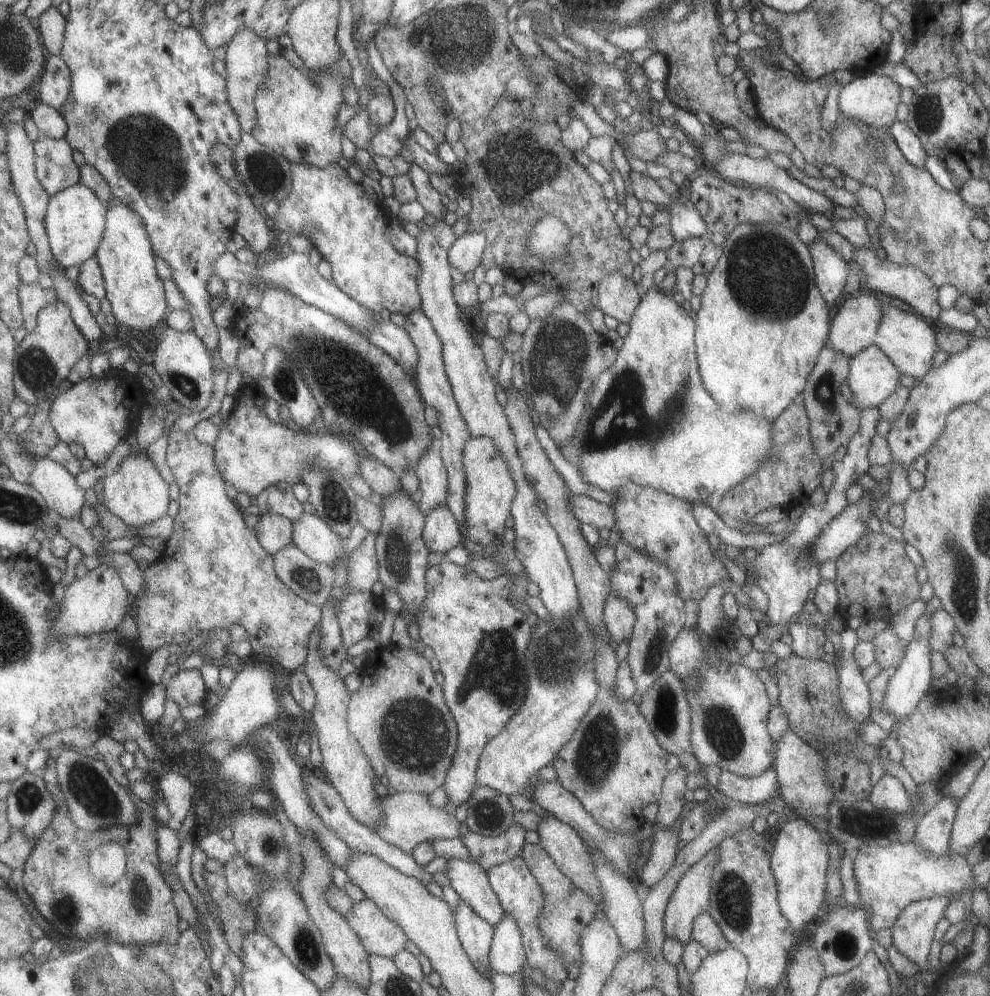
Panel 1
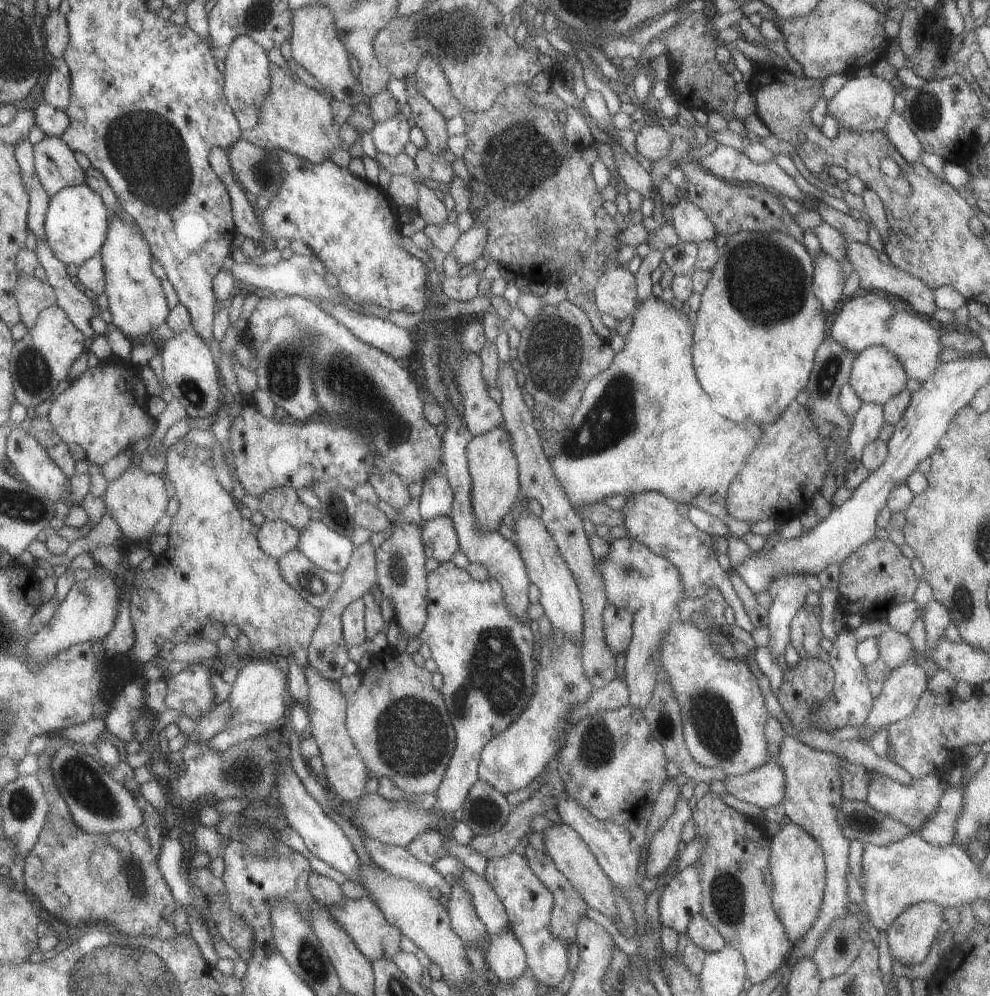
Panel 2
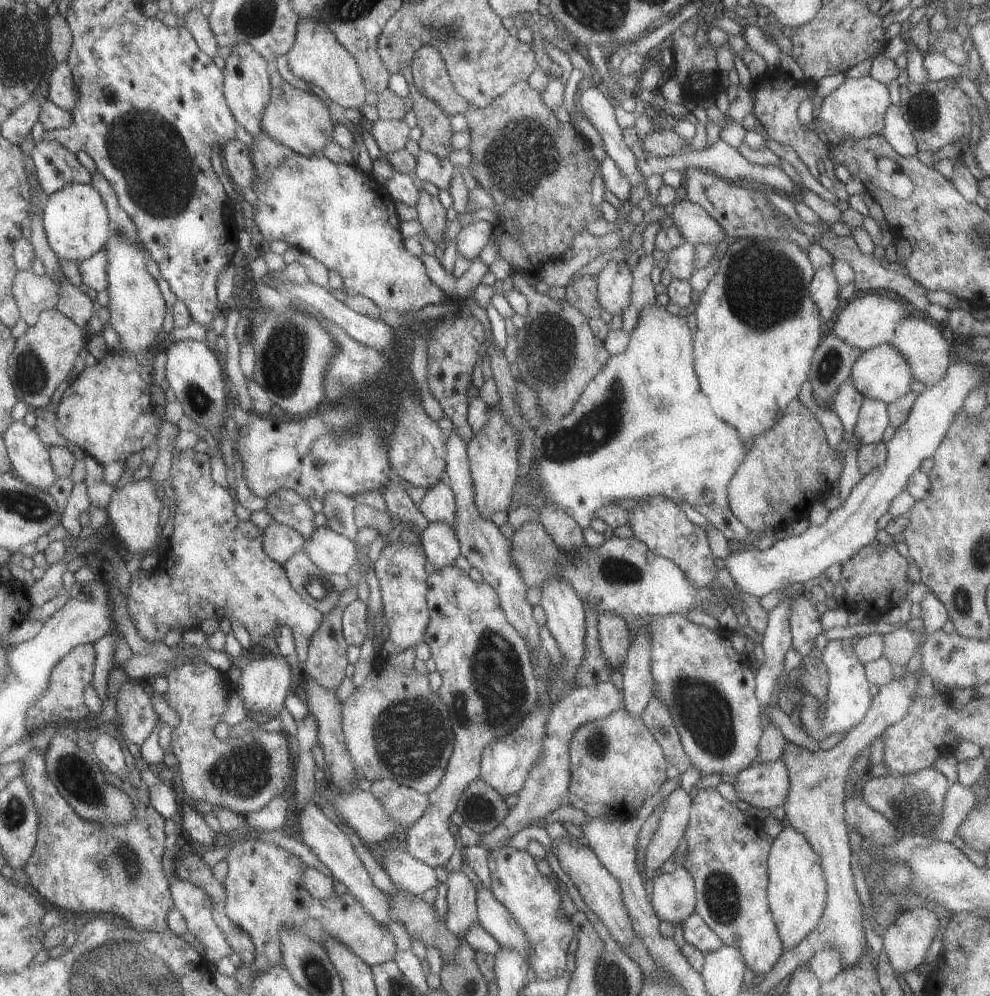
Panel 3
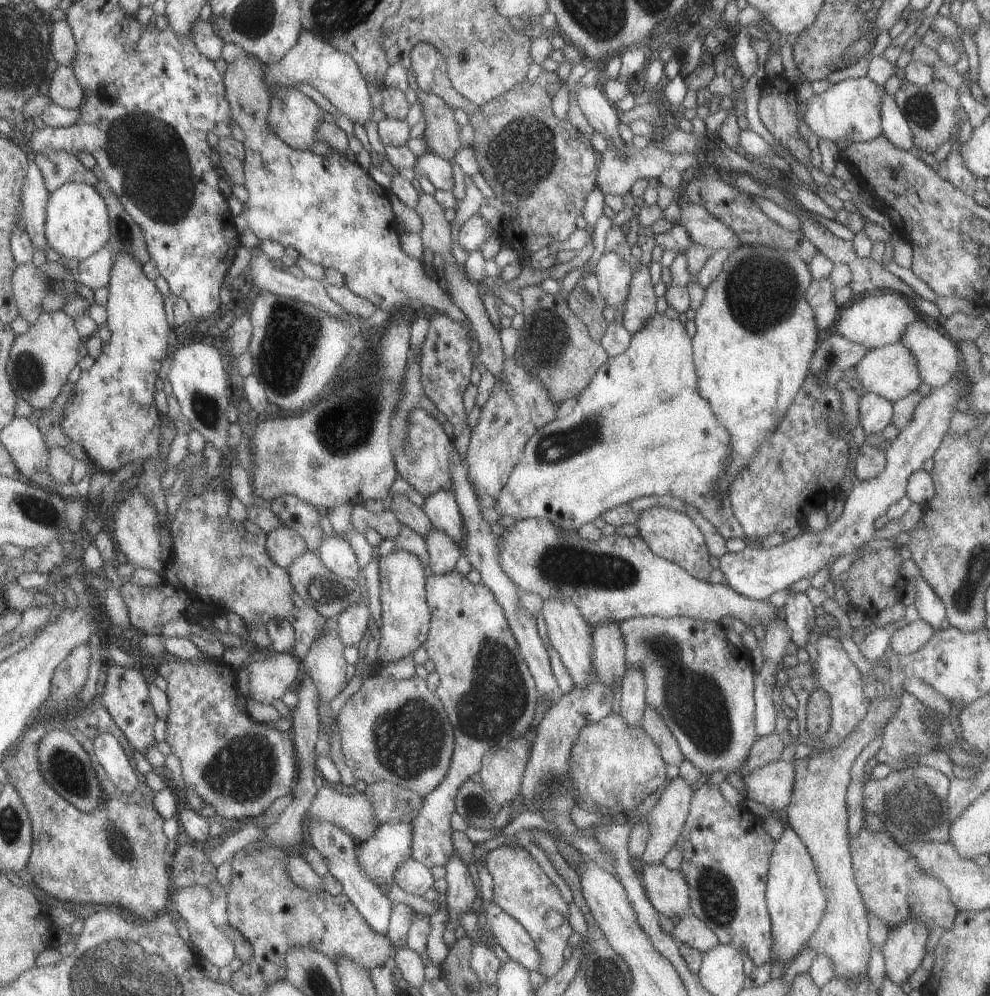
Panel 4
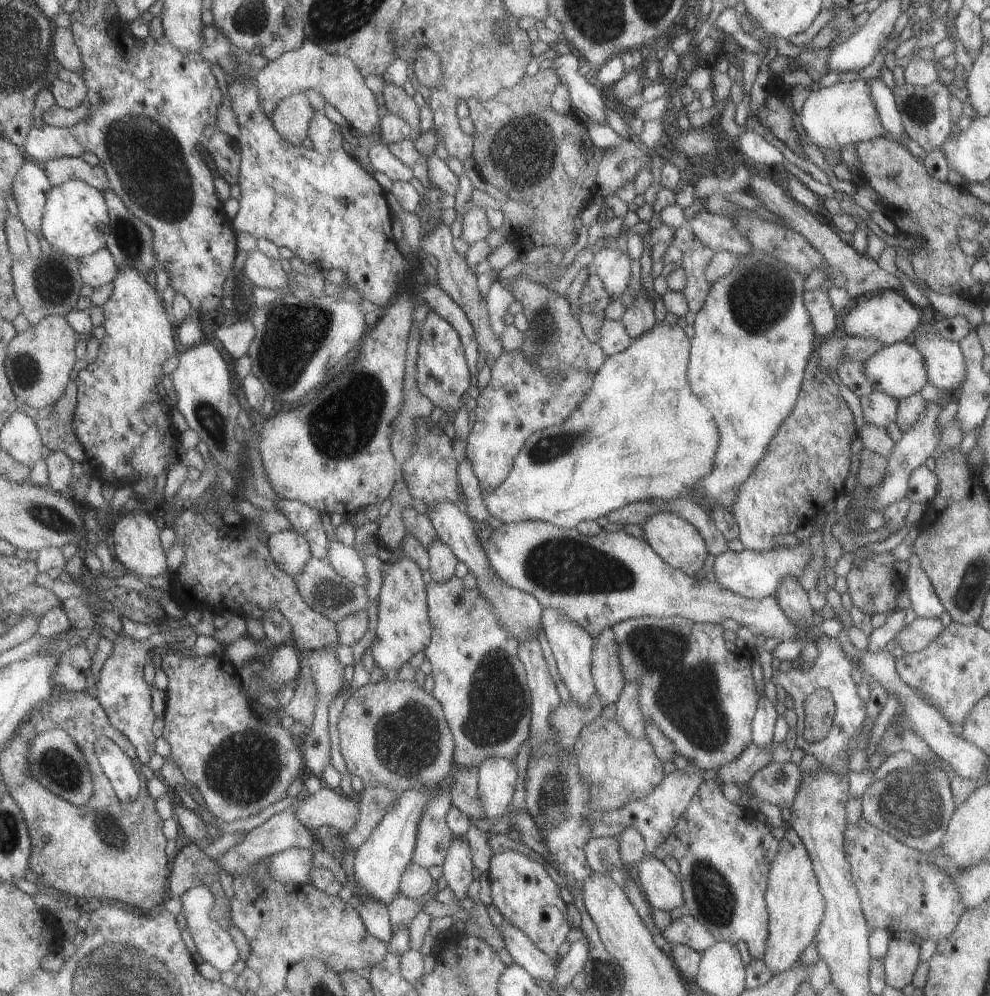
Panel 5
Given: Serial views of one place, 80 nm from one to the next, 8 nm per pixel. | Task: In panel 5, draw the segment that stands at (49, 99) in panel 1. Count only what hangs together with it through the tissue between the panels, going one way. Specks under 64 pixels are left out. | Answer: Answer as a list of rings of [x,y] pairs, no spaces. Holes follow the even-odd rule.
[[[61,69],[48,87],[59,106],[76,109],[88,102],[88,86],[82,74],[77,71]]]

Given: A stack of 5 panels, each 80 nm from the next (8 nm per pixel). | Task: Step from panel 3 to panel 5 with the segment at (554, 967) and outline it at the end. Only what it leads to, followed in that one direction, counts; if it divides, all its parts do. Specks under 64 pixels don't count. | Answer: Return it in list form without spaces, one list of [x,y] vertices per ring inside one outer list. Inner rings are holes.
[[[504,849],[499,854],[494,854],[490,858],[488,875],[492,882],[491,896],[492,904],[495,905],[504,917],[519,927],[545,954],[559,962],[559,948],[565,944],[572,924],[564,918],[562,925],[553,932],[545,932],[541,926],[541,910],[543,906],[555,905],[565,914],[568,912],[568,904],[561,898],[561,888],[559,884],[549,876],[543,863],[520,851]]]

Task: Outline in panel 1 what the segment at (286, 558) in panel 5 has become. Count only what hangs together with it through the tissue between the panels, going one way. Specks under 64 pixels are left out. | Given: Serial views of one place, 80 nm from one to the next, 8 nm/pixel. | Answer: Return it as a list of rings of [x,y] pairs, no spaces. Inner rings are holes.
[[[275,514],[261,516],[254,529],[261,546],[271,555],[275,555],[285,546],[293,544],[294,522],[285,516]]]

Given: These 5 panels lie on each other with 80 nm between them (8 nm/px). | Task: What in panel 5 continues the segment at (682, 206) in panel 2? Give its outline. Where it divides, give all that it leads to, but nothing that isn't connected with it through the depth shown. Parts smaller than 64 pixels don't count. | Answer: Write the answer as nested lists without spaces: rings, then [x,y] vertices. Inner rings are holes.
[[[701,208],[688,220],[687,226],[695,240],[713,252],[727,251],[736,256],[751,250],[747,239],[735,230],[732,218],[727,215]]]

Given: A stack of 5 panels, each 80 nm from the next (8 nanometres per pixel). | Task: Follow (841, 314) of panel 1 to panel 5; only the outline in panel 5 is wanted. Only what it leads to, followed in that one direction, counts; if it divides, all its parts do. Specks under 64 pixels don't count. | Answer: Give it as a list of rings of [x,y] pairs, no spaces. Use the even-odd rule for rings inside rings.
[[[884,290],[879,296],[871,296],[867,300],[851,305],[842,318],[843,332],[852,337],[873,339],[882,346],[897,341],[905,341],[907,336],[919,325],[919,308],[908,301],[898,291]]]

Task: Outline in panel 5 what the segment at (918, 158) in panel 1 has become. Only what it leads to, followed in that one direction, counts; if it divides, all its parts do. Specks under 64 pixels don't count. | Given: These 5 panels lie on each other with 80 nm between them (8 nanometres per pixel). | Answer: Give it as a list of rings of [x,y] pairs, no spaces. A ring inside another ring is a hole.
[[[879,78],[867,80],[869,96],[875,107],[877,118],[888,135],[897,139],[905,139],[906,132],[897,110],[893,93]]]

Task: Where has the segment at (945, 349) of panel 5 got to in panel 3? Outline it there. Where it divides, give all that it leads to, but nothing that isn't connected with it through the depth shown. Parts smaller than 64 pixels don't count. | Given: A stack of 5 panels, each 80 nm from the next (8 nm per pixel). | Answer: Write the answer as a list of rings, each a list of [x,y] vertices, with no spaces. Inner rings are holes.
[[[909,312],[909,315],[902,318],[893,329],[889,344],[905,359],[912,378],[924,385],[936,383],[951,364],[947,352],[947,348],[951,347],[949,336],[941,326],[932,326],[920,318],[920,314]]]

